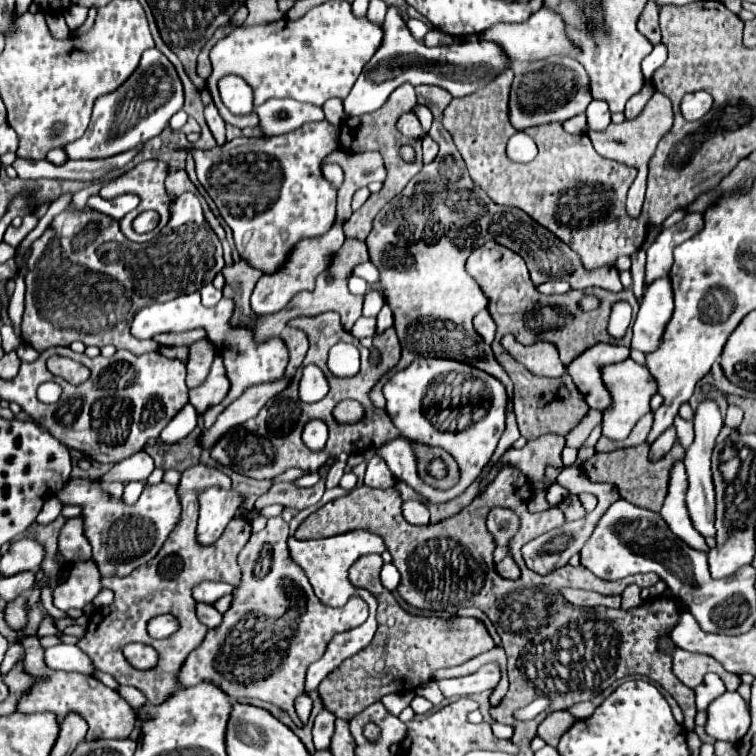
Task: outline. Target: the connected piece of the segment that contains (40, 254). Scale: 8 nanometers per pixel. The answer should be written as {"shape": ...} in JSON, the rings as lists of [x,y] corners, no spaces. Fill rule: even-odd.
{"shape":[[[185,192],[185,194],[181,194],[179,198],[175,198],[175,200],[169,204],[169,212],[171,212],[171,220],[167,222],[167,226],[161,230],[161,234],[157,234],[157,238],[153,238],[153,240],[147,242],[147,244],[135,244],[135,242],[127,240],[127,238],[121,234],[119,222],[117,222],[115,218],[111,218],[111,216],[105,216],[105,214],[97,212],[97,210],[91,210],[91,208],[81,208],[81,210],[77,210],[77,208],[67,208],[67,210],[63,210],[61,214],[57,214],[57,216],[53,218],[53,222],[49,224],[49,228],[43,232],[43,236],[41,236],[39,240],[35,240],[35,242],[29,246],[29,256],[27,256],[27,258],[17,256],[19,268],[21,268],[21,266],[27,268],[27,272],[25,272],[25,284],[27,284],[25,314],[23,314],[23,324],[21,324],[21,330],[23,330],[21,336],[23,336],[23,340],[25,340],[27,344],[31,344],[31,346],[33,346],[35,350],[39,350],[39,352],[45,350],[45,348],[49,348],[49,346],[69,346],[69,344],[75,342],[75,340],[81,340],[85,346],[99,346],[99,348],[105,346],[105,344],[113,344],[115,348],[125,348],[125,350],[129,350],[129,352],[133,352],[133,354],[137,354],[137,356],[145,354],[145,352],[157,352],[157,350],[159,350],[159,344],[157,344],[155,340],[137,340],[137,338],[131,336],[129,328],[131,328],[131,320],[133,320],[135,312],[137,312],[139,308],[145,308],[145,306],[153,304],[153,302],[167,302],[167,300],[173,300],[173,298],[177,298],[177,296],[181,296],[181,294],[191,294],[191,292],[201,290],[201,286],[213,282],[213,278],[215,278],[215,276],[223,270],[223,266],[225,266],[225,264],[223,264],[223,248],[221,248],[221,242],[219,242],[219,238],[217,238],[215,232],[211,234],[211,226],[209,226],[209,222],[207,222],[205,216],[203,216],[201,202],[199,202],[199,198],[197,198],[193,192]],[[71,264],[79,264],[79,266],[83,266],[83,268],[87,268],[89,272],[95,272],[95,274],[71,274]]]}

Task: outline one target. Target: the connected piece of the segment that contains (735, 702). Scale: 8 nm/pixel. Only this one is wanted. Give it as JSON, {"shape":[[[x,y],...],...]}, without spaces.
{"shape":[[[725,692],[707,708],[705,732],[713,740],[741,740],[751,724],[749,704],[737,692]]]}

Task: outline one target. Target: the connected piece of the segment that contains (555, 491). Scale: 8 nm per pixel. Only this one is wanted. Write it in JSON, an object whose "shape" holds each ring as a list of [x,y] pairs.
{"shape":[[[559,484],[551,486],[551,490],[547,490],[547,500],[549,500],[549,504],[559,504],[559,502],[565,500],[567,496],[569,496],[569,492],[567,492],[563,486],[559,486]]]}

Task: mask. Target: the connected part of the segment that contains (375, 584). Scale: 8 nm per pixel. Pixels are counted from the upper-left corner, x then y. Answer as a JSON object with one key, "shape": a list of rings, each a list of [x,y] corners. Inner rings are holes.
{"shape":[[[367,554],[361,556],[349,568],[349,580],[353,582],[353,586],[367,588],[379,602],[377,608],[379,628],[377,634],[373,636],[373,642],[365,646],[365,650],[359,650],[355,656],[347,658],[341,666],[337,666],[337,670],[333,670],[333,674],[329,674],[319,686],[319,694],[325,708],[343,720],[351,720],[361,710],[381,700],[389,692],[417,690],[421,684],[431,680],[431,674],[435,670],[463,664],[465,660],[481,652],[487,652],[495,646],[483,622],[475,618],[457,618],[455,622],[451,622],[437,616],[425,618],[405,612],[397,604],[393,594],[381,584],[379,580],[381,566],[383,558],[379,554]]]}

